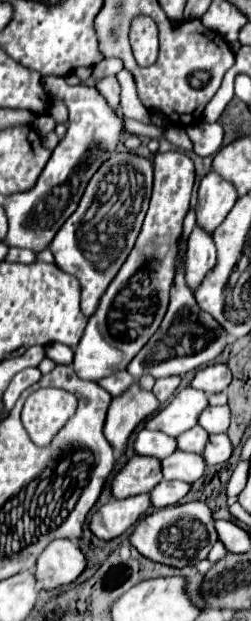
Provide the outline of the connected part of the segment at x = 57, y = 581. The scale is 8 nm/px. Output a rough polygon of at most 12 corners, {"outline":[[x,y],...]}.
{"outline":[[69,539],[51,541],[37,559],[43,589],[75,581],[85,557]]}

